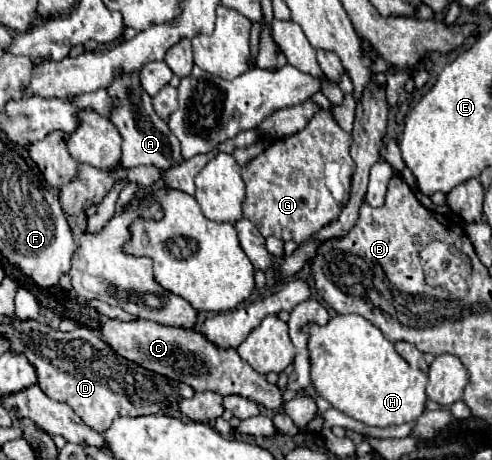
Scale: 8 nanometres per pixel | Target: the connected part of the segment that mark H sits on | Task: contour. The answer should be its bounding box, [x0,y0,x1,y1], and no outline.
[308,315,428,427]

